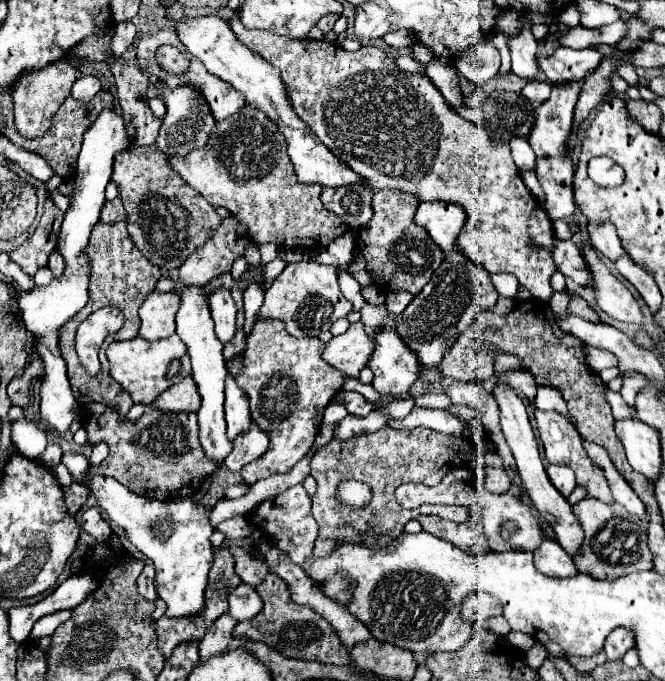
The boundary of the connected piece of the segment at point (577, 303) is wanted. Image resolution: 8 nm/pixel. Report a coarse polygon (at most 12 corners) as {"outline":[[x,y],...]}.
{"outline":[[582,297],[570,299],[570,311],[594,321],[600,321],[598,313]]}

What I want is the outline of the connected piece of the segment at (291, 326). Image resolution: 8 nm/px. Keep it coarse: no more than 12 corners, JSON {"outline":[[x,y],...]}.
{"outline":[[288,263],[256,319],[292,337],[328,331],[352,303],[336,267]]}

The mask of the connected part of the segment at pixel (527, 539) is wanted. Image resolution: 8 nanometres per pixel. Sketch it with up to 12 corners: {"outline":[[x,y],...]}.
{"outline":[[520,489],[484,493],[482,525],[492,553],[536,551],[542,531]]}

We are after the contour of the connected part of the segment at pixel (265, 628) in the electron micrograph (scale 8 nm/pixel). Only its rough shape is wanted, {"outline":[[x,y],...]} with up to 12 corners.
{"outline":[[280,577],[256,591],[264,609],[236,639],[284,657],[350,665],[324,617],[296,605]]}

